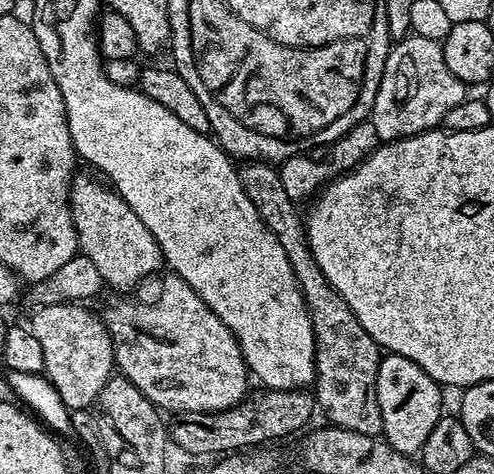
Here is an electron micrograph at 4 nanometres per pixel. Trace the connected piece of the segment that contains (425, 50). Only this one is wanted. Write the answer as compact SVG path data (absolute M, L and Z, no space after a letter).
M407 34L391 47L384 62L384 74L376 90L376 102L368 123L376 126L379 141L403 140L437 129L445 121L448 110L466 99L468 85L448 70L441 43Z

